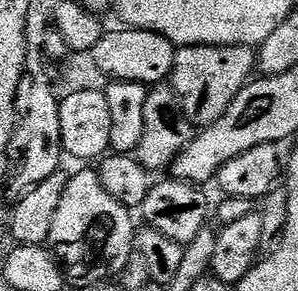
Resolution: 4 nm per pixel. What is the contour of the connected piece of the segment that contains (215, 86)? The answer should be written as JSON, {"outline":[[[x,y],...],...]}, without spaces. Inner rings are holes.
{"outline":[[[210,44],[178,47],[171,86],[191,123],[198,129],[208,128],[219,118],[223,118],[227,106],[231,106],[231,102],[235,102],[235,98],[244,90],[245,85],[254,79],[256,68],[257,57],[252,48],[216,48]]]}

